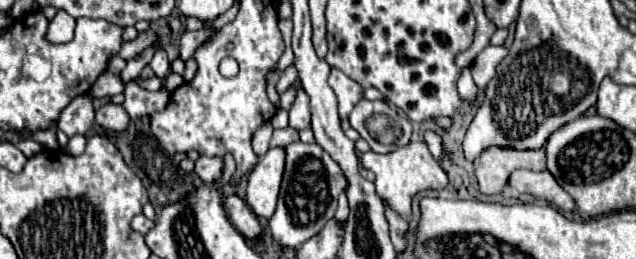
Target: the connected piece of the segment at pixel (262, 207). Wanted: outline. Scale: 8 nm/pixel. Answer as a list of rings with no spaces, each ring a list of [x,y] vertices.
[[[282,147],[270,149],[264,157],[260,157],[248,177],[246,203],[258,217],[270,219],[270,215],[274,213],[284,173],[284,155],[286,151]]]

